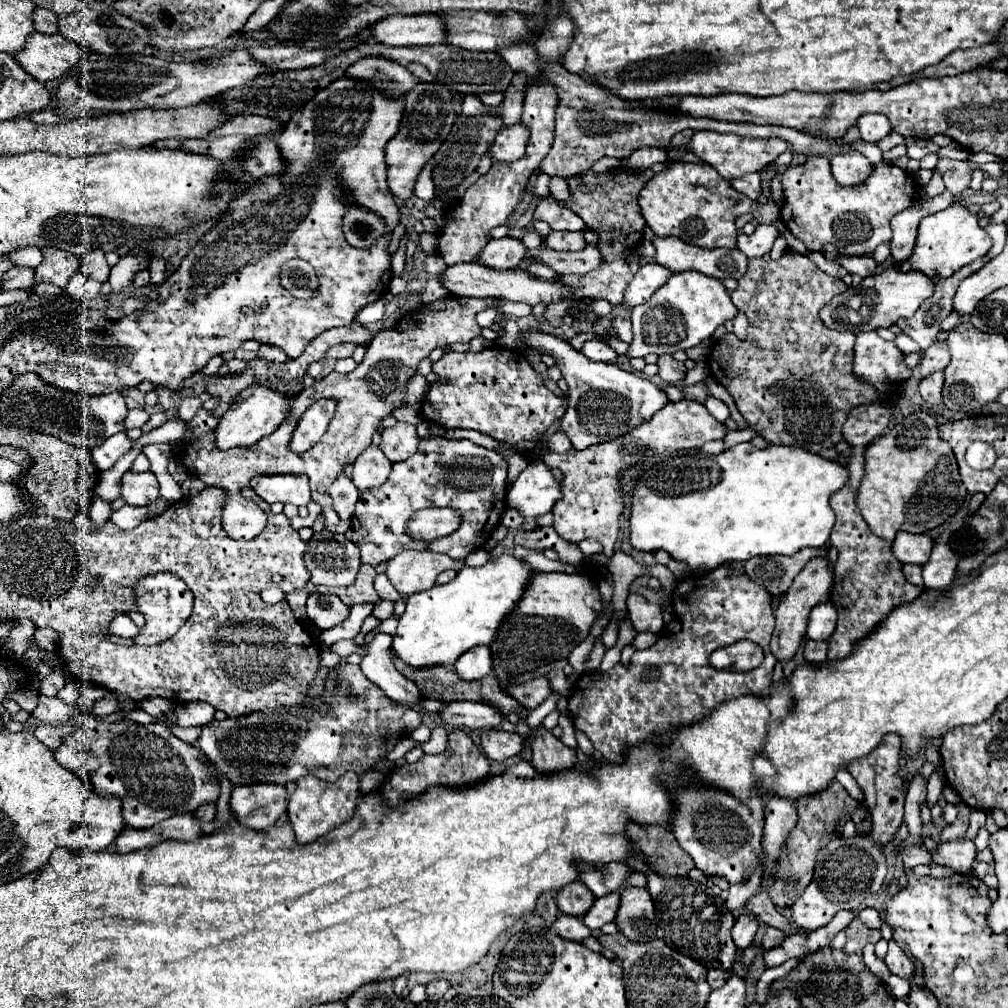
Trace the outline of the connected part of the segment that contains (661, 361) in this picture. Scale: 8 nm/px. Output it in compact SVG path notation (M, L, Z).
M660 356L658 358L658 366L660 366L660 378L666 384L678 384L686 376L684 364L674 360L672 356Z

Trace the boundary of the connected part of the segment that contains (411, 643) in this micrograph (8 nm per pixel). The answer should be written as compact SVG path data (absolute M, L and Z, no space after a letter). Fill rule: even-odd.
M506 552L490 558L484 566L464 566L452 582L408 596L392 648L410 666L454 664L466 650L496 640L502 622L516 610L534 574L536 570L524 558Z

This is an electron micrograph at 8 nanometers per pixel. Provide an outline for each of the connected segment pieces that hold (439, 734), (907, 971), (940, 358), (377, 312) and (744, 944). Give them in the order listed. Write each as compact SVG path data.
M438 726L432 730L429 741L420 746L425 754L438 754L446 749L447 744L448 734L442 726Z
M896 940L888 942L888 954L886 954L884 962L892 974L898 974L904 978L912 978L912 974L914 974L914 962L904 954L904 950L898 946Z
M936 342L932 344L928 350L924 350L922 362L920 362L920 372L922 378L936 372L936 370L944 370L944 366L948 366L950 362L950 350L948 350L948 342Z
M384 300L372 302L372 306L364 306L364 310L360 310L360 314L356 314L356 322L366 326L366 324L382 320L382 316L384 316Z
M742 914L736 918L734 928L732 928L732 938L738 948L748 948L756 936L758 930L758 920L752 914Z

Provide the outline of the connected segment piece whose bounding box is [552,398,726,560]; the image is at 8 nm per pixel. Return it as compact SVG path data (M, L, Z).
M678 400L666 402L662 410L658 410L652 418L644 420L628 434L618 436L604 444L588 446L586 450L568 450L560 454L558 468L562 470L562 498L554 504L554 530L570 542L580 542L584 538L594 538L604 546L604 554L610 560L614 554L614 542L620 532L620 514L624 510L624 496L620 492L620 472L630 470L642 456L658 456L672 454L688 448L696 448L698 444L720 440L726 432L726 426L716 422L704 408L704 404L696 400Z

